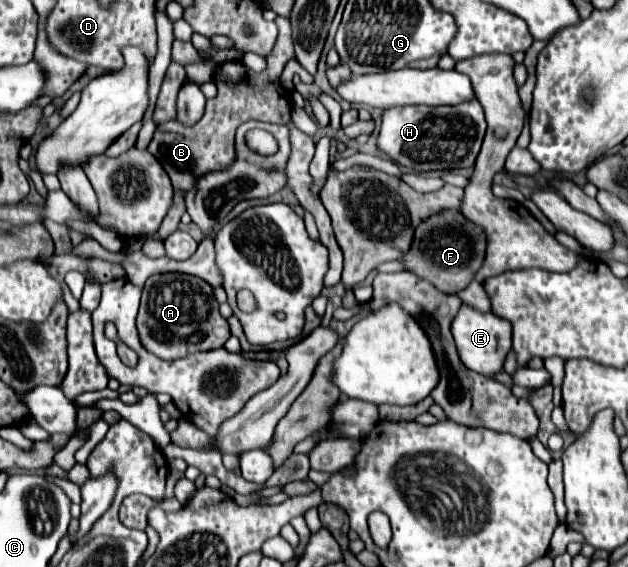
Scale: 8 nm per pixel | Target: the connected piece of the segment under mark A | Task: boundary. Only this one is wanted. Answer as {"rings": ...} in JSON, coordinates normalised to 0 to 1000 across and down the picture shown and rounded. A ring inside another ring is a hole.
{"rings":[[[248,483],[229,501],[220,547],[220,586],[229,614],[264,635],[354,614],[366,596],[363,568],[347,550],[338,504],[299,483]]]}

